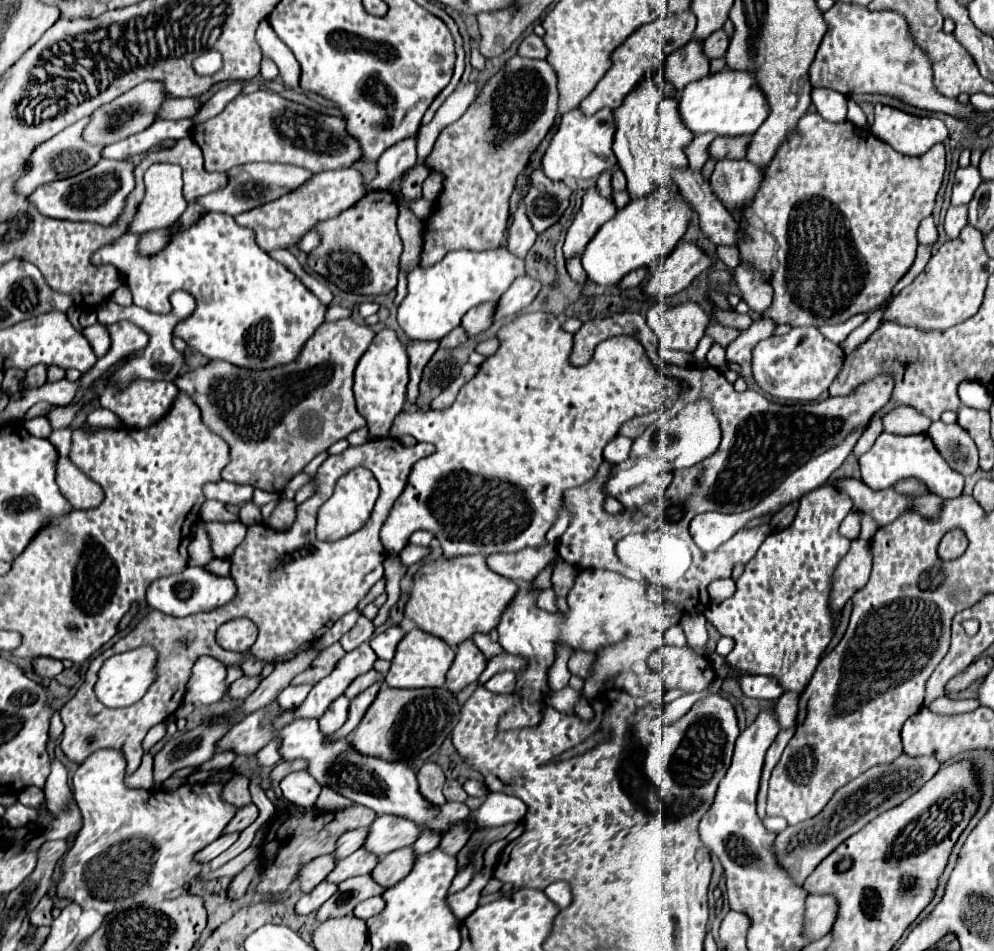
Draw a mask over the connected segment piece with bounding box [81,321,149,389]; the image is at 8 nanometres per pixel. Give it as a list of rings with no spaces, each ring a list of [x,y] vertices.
[[[119,321],[115,325],[109,325],[109,333],[111,333],[109,353],[95,363],[95,369],[91,369],[91,373],[85,373],[81,377],[81,383],[85,389],[111,365],[115,365],[117,361],[121,361],[131,353],[143,351],[143,347],[149,343],[149,335],[141,327],[133,325],[131,321]]]

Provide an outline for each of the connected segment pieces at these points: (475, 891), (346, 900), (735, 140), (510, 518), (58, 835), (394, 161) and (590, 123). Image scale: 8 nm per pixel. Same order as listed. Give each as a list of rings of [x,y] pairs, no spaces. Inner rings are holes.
[[[483,869],[483,873],[479,873],[473,881],[471,881],[471,885],[467,887],[467,889],[463,889],[463,891],[459,891],[459,893],[455,893],[455,895],[449,895],[449,905],[451,905],[451,909],[455,909],[455,917],[459,919],[459,921],[463,921],[463,919],[467,919],[475,909],[477,909],[477,905],[479,905],[479,897],[481,897],[481,889],[485,887],[485,883],[491,879],[491,869]]]
[[[361,875],[361,877],[351,877],[339,885],[339,893],[331,897],[331,901],[323,903],[321,909],[317,911],[317,923],[323,923],[333,917],[345,917],[353,915],[355,907],[375,895],[383,895],[387,889],[381,887],[379,883],[373,881],[371,875]]]
[[[753,135],[747,137],[717,137],[711,147],[709,147],[709,155],[715,159],[721,157],[735,157],[735,159],[743,159],[747,155],[747,147],[751,143]]]
[[[527,313],[527,315],[519,315],[517,319],[513,319],[509,325],[505,325],[499,333],[497,333],[501,345],[497,349],[495,355],[487,357],[481,367],[479,373],[461,387],[455,403],[449,409],[443,411],[415,411],[415,413],[399,413],[399,417],[395,417],[395,425],[391,427],[391,437],[401,437],[401,435],[411,435],[417,441],[427,441],[435,445],[435,453],[427,459],[421,459],[415,465],[415,471],[409,477],[409,483],[405,487],[405,491],[399,495],[399,499],[395,501],[389,519],[385,521],[383,529],[381,529],[381,541],[385,545],[385,549],[391,555],[399,555],[399,551],[407,545],[409,537],[417,531],[417,529],[425,529],[431,531],[439,541],[441,541],[441,549],[443,549],[443,559],[455,559],[461,555],[489,555],[489,547],[493,547],[495,553],[501,551],[515,551],[515,549],[525,549],[525,547],[539,547],[545,543],[545,533],[549,531],[549,527],[555,523],[559,511],[563,509],[563,493],[571,487],[579,487],[583,485],[583,481],[589,481],[601,461],[603,461],[603,449],[605,445],[619,433],[621,423],[625,423],[631,417],[637,415],[645,415],[651,413],[659,407],[669,407],[681,393],[681,385],[677,381],[671,381],[667,377],[661,377],[659,371],[653,367],[651,361],[647,361],[647,355],[643,353],[643,347],[639,345],[639,341],[635,341],[635,337],[615,337],[613,341],[601,342],[597,347],[591,361],[583,367],[573,367],[569,363],[569,353],[571,353],[571,341],[573,335],[561,329],[561,323],[549,315],[549,313]]]
[[[55,757],[51,775],[43,787],[47,809],[57,815],[51,825],[45,829],[45,839],[69,839],[75,837],[82,827],[82,816],[73,799],[73,791],[67,783],[67,769]]]
[[[407,137],[395,145],[391,145],[381,157],[379,157],[379,175],[367,185],[369,191],[375,189],[389,189],[391,181],[397,179],[403,171],[415,165],[415,145],[417,137]]]
[[[579,109],[567,113],[543,157],[541,163],[543,173],[553,181],[569,181],[569,179],[591,179],[601,175],[603,171],[609,171],[611,167],[617,165],[617,159],[611,151],[613,135],[615,135],[615,121],[611,109],[601,109],[591,117],[583,115]]]

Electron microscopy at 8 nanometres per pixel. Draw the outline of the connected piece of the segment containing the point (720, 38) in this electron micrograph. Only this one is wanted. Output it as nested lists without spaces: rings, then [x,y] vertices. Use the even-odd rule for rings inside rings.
[[[719,29],[715,33],[711,33],[711,37],[707,37],[703,41],[703,51],[709,59],[717,59],[717,57],[723,57],[727,53],[727,47],[729,47],[729,35]]]

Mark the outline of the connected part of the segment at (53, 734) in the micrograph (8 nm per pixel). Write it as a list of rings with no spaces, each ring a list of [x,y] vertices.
[[[57,710],[53,714],[53,717],[51,718],[49,735],[52,739],[56,741],[60,737],[60,735],[62,735],[63,730],[64,730],[64,725],[61,721],[60,710]]]

